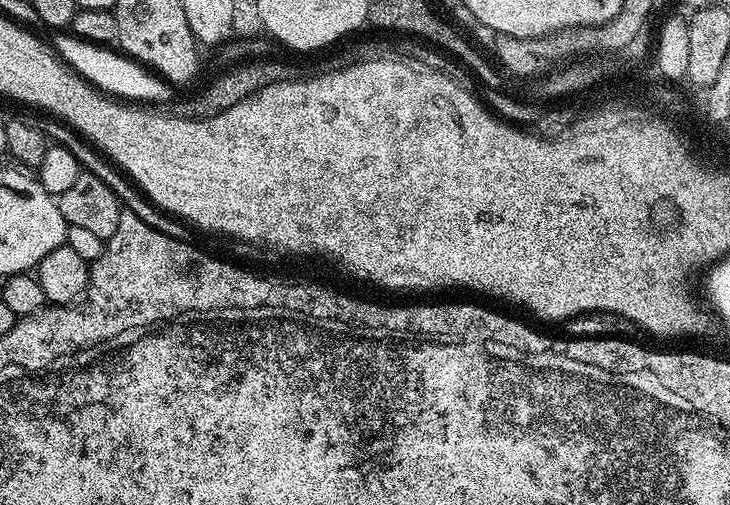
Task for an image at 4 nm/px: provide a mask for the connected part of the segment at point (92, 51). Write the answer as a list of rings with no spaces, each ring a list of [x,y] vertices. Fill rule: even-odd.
[[[58,32],[51,37],[50,43],[57,52],[57,56],[73,71],[79,73],[88,83],[95,85],[101,92],[114,98],[140,103],[163,104],[170,101],[175,85],[156,75],[151,69],[137,63],[132,57],[117,49],[83,40],[70,32]]]

